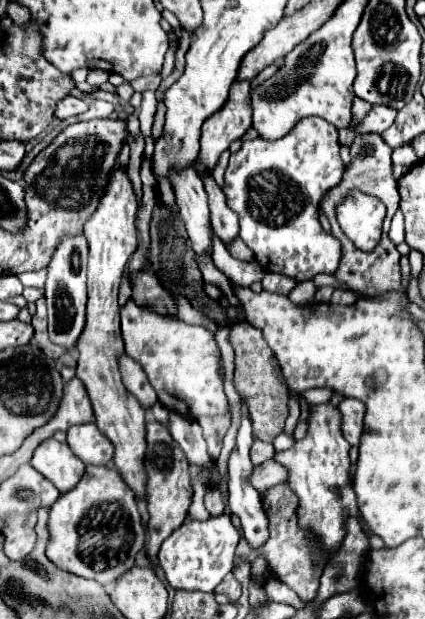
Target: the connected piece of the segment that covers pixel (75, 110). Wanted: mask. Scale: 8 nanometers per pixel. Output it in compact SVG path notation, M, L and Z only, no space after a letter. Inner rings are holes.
M68 95L68 97L64 97L64 99L58 103L58 107L56 107L56 117L58 117L58 119L66 119L66 117L72 117L72 115L84 113L84 109L88 109L88 103L86 103L86 101L82 101L82 99L74 97L74 95Z

